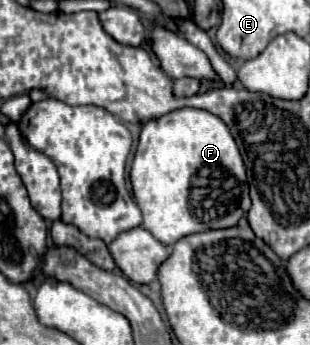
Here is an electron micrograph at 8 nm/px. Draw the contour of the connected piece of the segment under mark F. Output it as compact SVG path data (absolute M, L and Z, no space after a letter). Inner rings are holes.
M182 107L144 123L130 181L142 211L142 227L164 245L184 235L232 227L250 209L246 167L238 145L226 123L204 109ZM160 153L168 153L162 167Z

